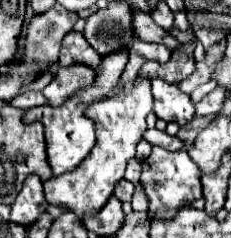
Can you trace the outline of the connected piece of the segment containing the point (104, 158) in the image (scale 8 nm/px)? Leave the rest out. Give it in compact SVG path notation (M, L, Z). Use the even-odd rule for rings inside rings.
M138 79L130 87L122 87L120 93L94 101L86 107L86 117L96 127L96 145L90 151L90 157L82 161L74 173L50 177L44 183L44 197L50 205L66 205L80 219L88 213L96 213L112 195L114 185L124 177L126 163L136 155L136 145L146 131L146 115L152 111L152 93L150 79Z

